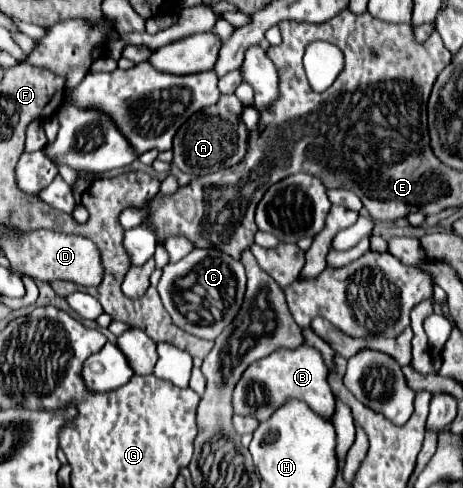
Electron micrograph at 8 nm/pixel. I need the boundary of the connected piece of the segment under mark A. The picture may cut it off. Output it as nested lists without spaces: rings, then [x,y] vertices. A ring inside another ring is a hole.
[[[235,94],[221,96],[215,106],[193,114],[173,138],[173,164],[187,174],[207,174],[239,164],[247,154],[249,132],[241,120],[243,104]]]

